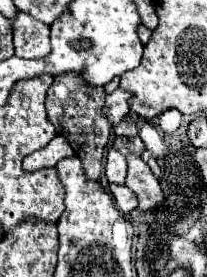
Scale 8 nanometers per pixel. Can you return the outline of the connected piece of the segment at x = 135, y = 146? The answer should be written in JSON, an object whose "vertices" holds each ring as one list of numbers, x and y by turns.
{"vertices":[[117,136,111,146,115,150,119,150,123,156,127,156,127,154,141,154,143,148,145,148,139,136]]}

